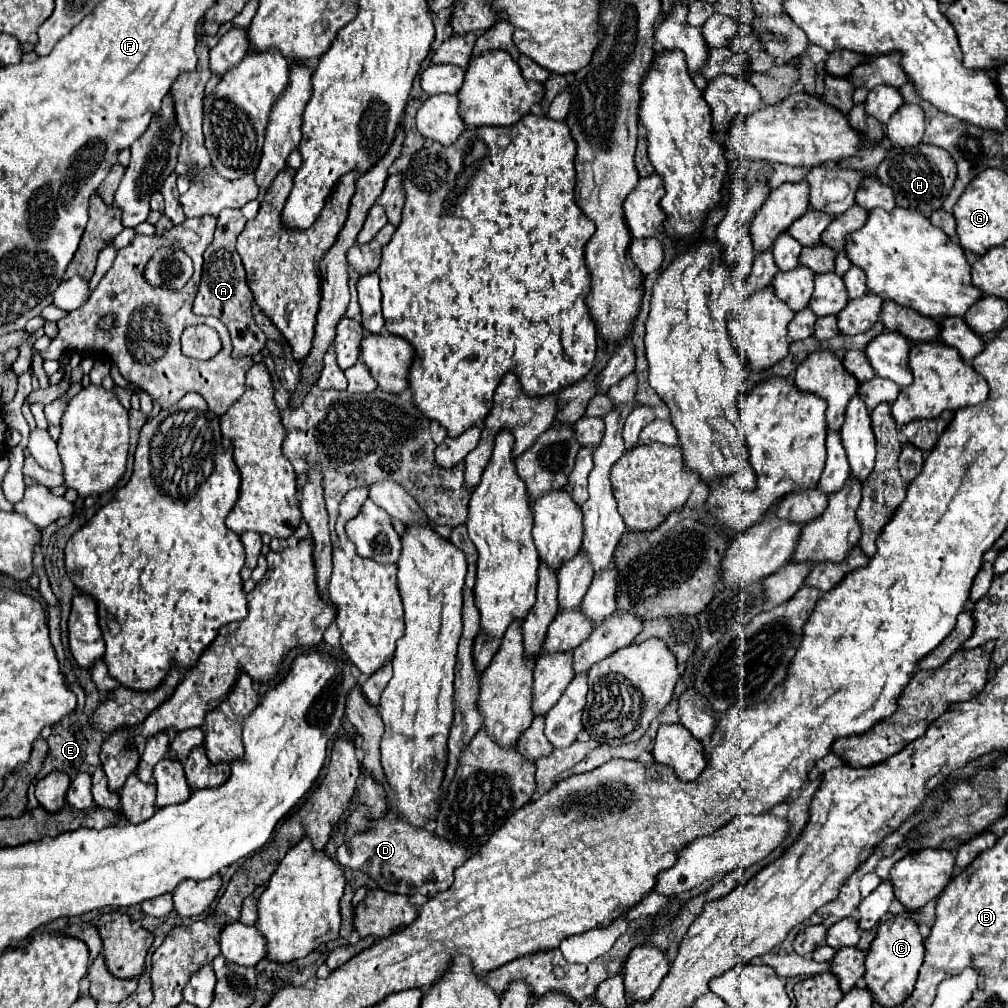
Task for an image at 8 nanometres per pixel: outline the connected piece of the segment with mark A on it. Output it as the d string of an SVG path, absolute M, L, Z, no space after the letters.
M225 209L219 213L215 239L205 251L203 277L201 277L199 293L197 293L195 305L193 305L195 315L213 315L229 329L235 357L257 355L267 345L267 335L257 327L257 323L253 319L251 307L255 303L255 297L253 297L253 291L249 289L243 261L235 249L235 241L239 237L239 233L243 231L245 223L247 223L247 219L237 209Z

